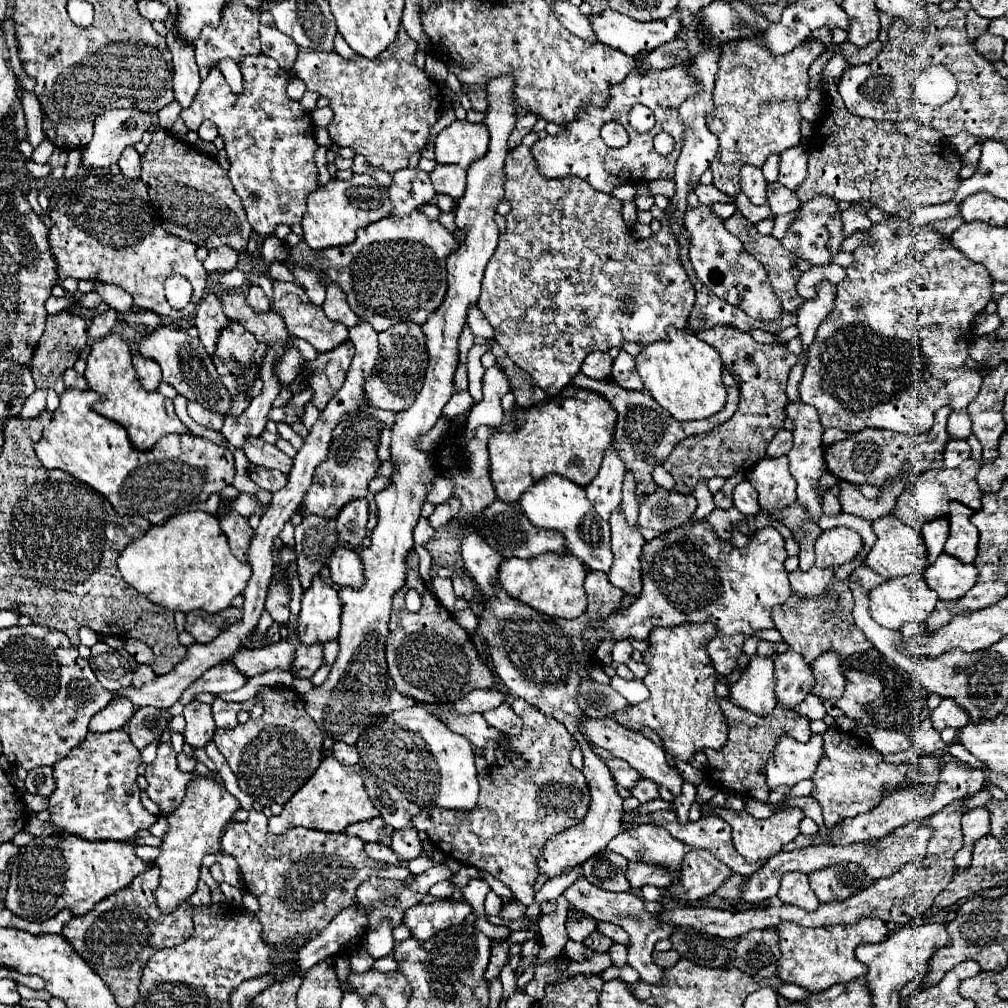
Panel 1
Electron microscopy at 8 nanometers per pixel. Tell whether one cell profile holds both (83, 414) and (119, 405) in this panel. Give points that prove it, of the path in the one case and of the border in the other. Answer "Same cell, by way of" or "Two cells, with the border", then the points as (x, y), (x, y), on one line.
Two cells, with the border (88, 388), (100, 395), (100, 399), (92, 404), (93, 411), (103, 415), (103, 417), (107, 417), (107, 419), (116, 421), (127, 432)

